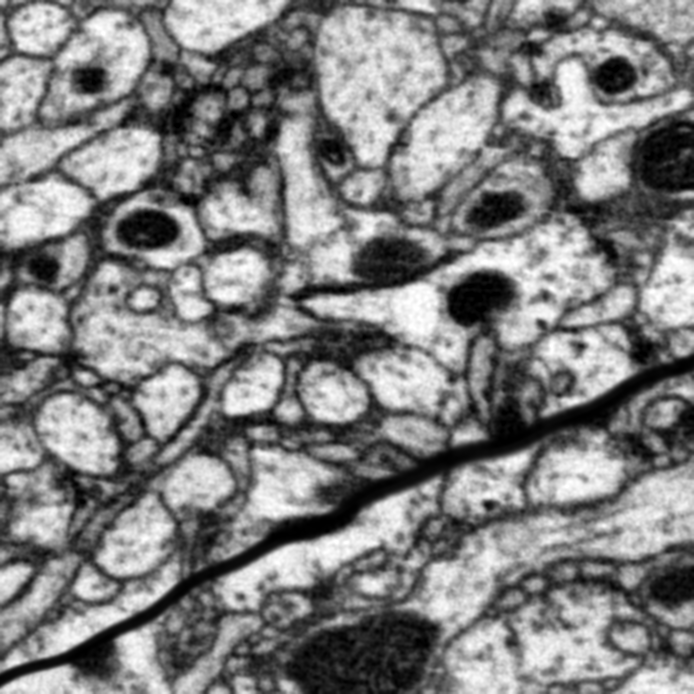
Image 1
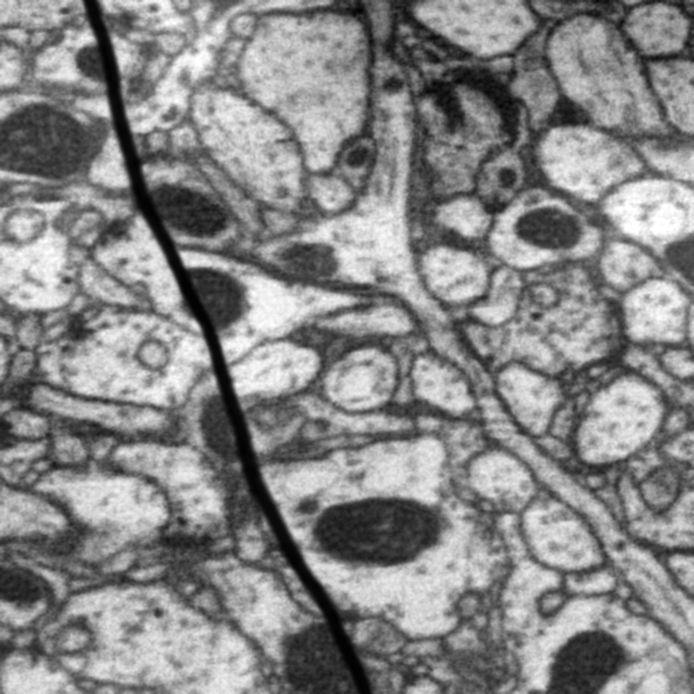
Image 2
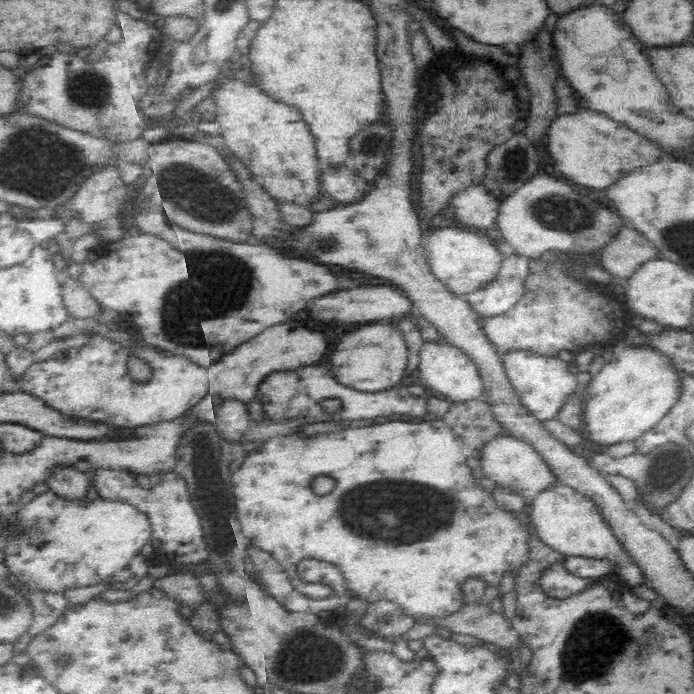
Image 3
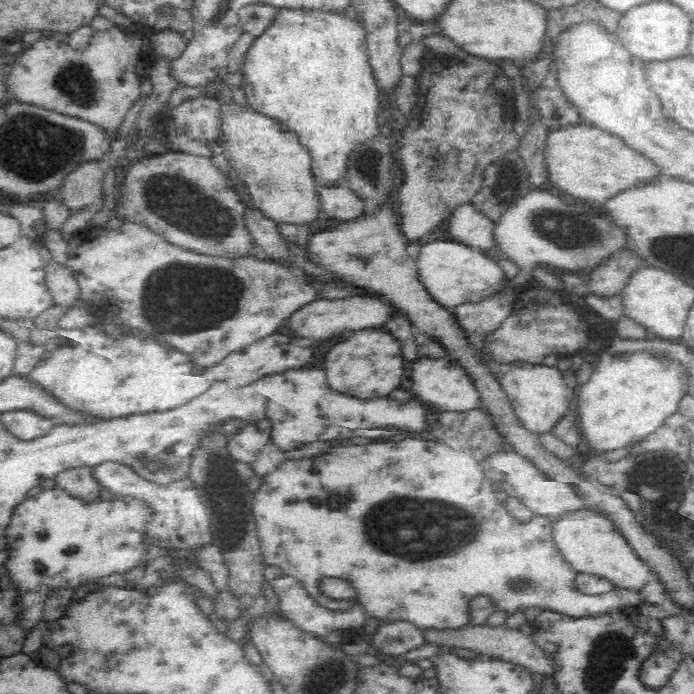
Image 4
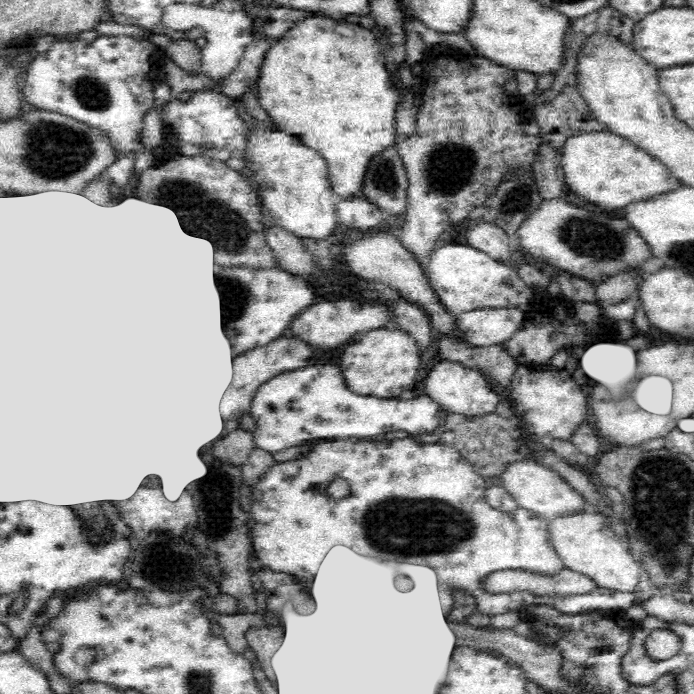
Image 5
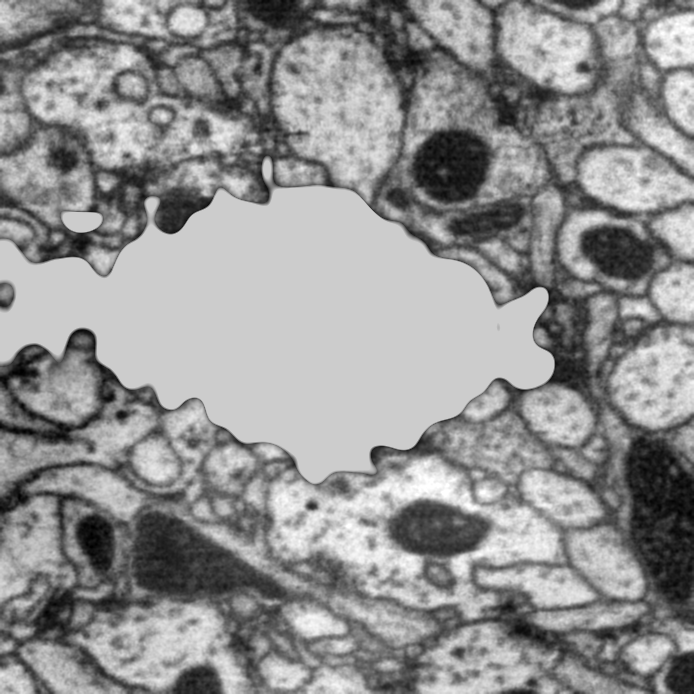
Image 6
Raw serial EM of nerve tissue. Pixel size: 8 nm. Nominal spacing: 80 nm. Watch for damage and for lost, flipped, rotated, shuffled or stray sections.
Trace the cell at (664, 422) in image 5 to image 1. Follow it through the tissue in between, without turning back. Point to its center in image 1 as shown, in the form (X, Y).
(73, 429)

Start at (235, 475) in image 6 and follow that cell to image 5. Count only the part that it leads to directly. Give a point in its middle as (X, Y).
(234, 448)

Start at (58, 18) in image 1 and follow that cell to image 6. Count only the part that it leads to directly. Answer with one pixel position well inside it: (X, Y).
(688, 39)

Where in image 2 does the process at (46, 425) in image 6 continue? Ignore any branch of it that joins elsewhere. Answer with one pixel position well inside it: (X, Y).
(27, 426)

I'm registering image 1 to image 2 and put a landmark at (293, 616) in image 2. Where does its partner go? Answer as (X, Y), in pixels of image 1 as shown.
(411, 611)

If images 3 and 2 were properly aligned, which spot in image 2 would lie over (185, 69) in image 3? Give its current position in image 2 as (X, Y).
(172, 89)

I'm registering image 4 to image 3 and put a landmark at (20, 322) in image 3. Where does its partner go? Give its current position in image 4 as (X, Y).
(5, 305)

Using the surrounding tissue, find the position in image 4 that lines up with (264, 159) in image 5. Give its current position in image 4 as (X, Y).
(252, 156)

